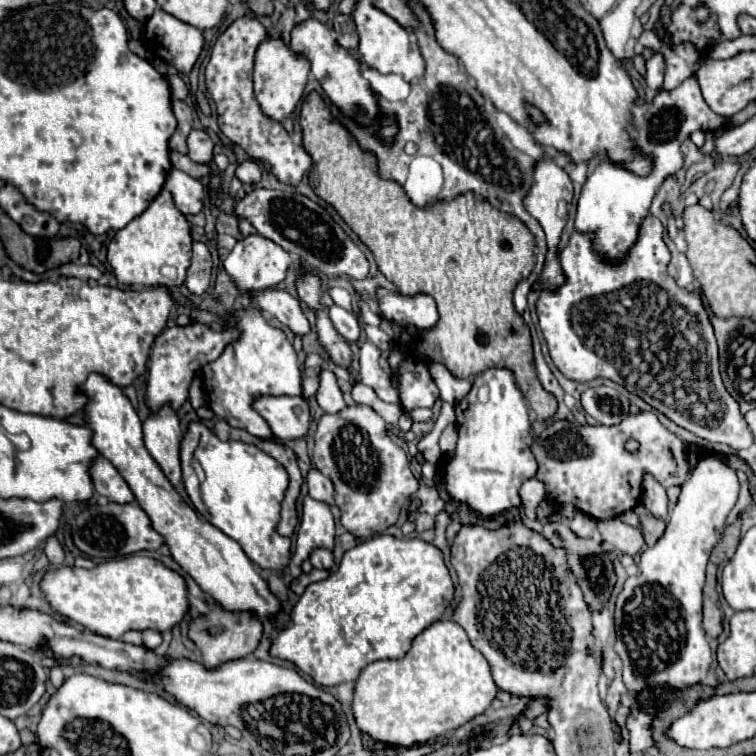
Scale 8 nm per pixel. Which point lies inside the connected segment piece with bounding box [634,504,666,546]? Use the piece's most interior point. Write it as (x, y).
(653, 529)

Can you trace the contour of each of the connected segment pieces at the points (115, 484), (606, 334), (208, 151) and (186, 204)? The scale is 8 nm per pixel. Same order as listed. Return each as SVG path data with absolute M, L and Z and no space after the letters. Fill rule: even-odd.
M98 456L96 460L92 460L90 476L92 476L92 484L94 484L96 492L106 496L108 500L112 500L116 504L128 504L134 500L134 494L128 488L126 480L118 474L118 470L106 458Z
M648 214L640 222L636 242L616 264L604 260L594 250L592 240L592 234L582 232L574 232L570 236L568 246L560 252L566 284L556 292L542 292L538 298L540 328L556 368L566 378L576 382L588 382L598 376L610 378L612 382L624 386L628 392L640 396L680 428L686 428L708 442L726 444L736 450L752 446L754 436L744 416L740 414L738 402L726 392L722 384L718 370L718 346L702 300L678 288L674 278L666 272L670 252L664 242L662 222Z
M192 130L188 136L188 148L190 159L199 164L207 164L212 160L212 140L206 134L206 130ZM196 152L196 154L194 154Z
M170 170L164 188L172 194L174 204L182 214L198 214L202 210L206 188L196 178L180 170Z

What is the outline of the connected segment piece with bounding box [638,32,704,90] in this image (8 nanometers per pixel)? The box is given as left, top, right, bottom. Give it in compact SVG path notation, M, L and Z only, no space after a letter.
M644 32L638 40L644 48L650 48L658 54L662 54L664 62L666 62L666 70L664 70L664 90L672 90L676 88L680 82L684 82L688 76L692 76L700 64L704 62L704 54L690 42L682 42L682 44L668 44L656 38L654 32Z

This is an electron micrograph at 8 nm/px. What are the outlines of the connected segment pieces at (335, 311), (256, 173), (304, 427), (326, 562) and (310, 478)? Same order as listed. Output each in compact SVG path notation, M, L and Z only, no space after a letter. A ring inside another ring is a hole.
M330 306L330 318L332 318L336 330L338 330L348 342L352 342L352 344L358 342L358 338L360 338L360 324L358 324L358 320L356 320L350 312L346 312L346 310L340 308L340 306Z
M246 160L242 164L238 164L236 168L236 178L244 184L258 184L260 182L260 168L254 160Z
M260 396L252 402L252 408L268 422L274 438L280 442L308 432L310 410L302 396Z
M314 548L310 552L310 562L314 568L330 570L334 566L334 558L332 558L332 552L328 548Z
M312 468L306 476L306 484L308 484L308 494L316 500L322 500L326 504L332 504L334 502L334 488L332 488L332 482L316 468Z

